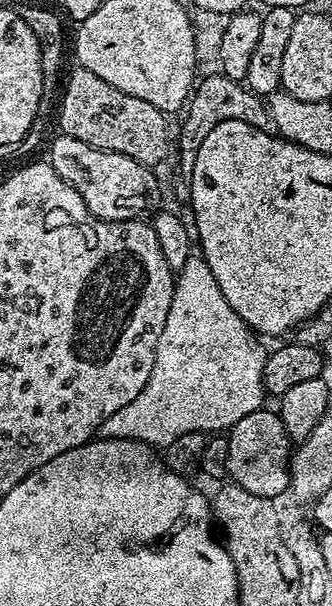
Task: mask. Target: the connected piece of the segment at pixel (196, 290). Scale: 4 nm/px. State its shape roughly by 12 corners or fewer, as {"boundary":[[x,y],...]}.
{"boundary":[[210,264],[174,278],[150,380],[99,437],[166,448],[265,405]]}

